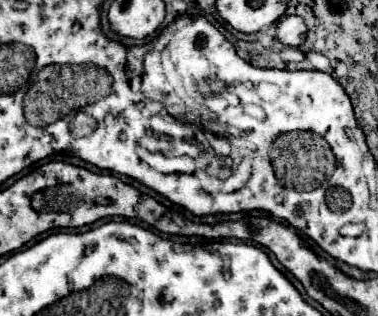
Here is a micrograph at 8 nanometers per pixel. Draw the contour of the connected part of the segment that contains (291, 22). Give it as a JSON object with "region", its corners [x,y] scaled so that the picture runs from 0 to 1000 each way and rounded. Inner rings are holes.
{"region":[[[749,51],[733,70],[733,120],[759,146],[796,146],[807,133],[812,82],[796,51]]]}

